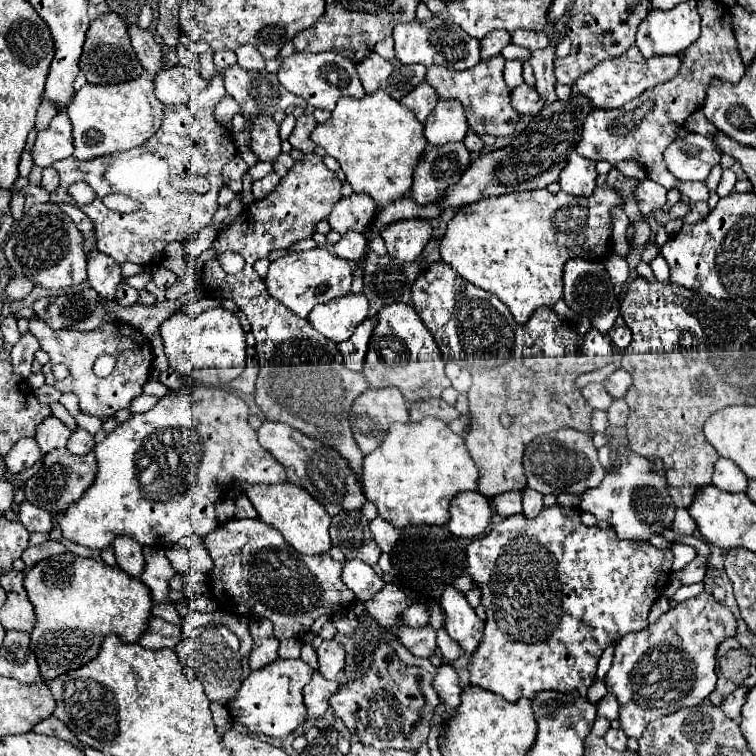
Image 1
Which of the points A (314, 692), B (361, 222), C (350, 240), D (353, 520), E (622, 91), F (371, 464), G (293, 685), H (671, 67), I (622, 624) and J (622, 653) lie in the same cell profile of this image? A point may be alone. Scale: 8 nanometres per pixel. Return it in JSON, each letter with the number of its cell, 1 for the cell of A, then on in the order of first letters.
{"A":1,"B":2,"C":3,"D":4,"E":5,"F":6,"G":7,"H":5,"I":8,"J":9}

